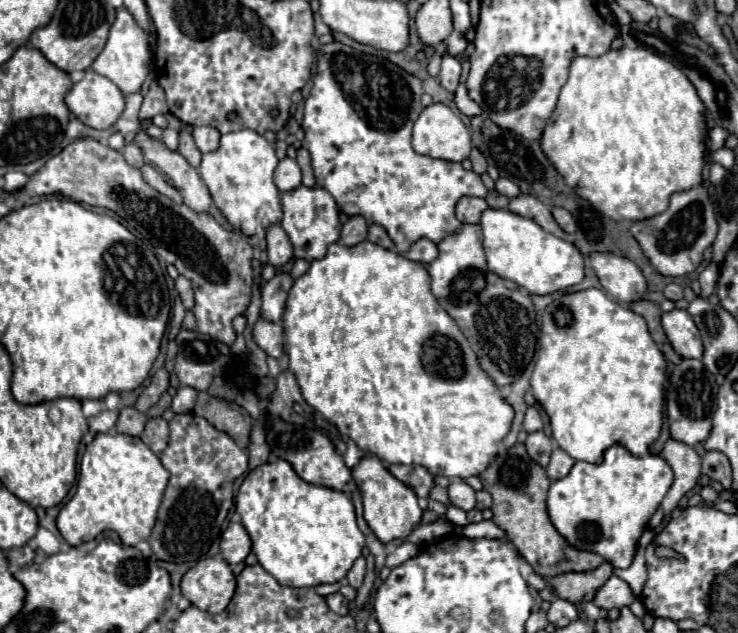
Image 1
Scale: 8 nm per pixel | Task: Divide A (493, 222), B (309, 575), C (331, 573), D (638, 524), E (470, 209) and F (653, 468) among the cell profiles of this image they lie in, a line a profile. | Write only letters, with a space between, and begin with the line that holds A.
A
B C
D F
E

